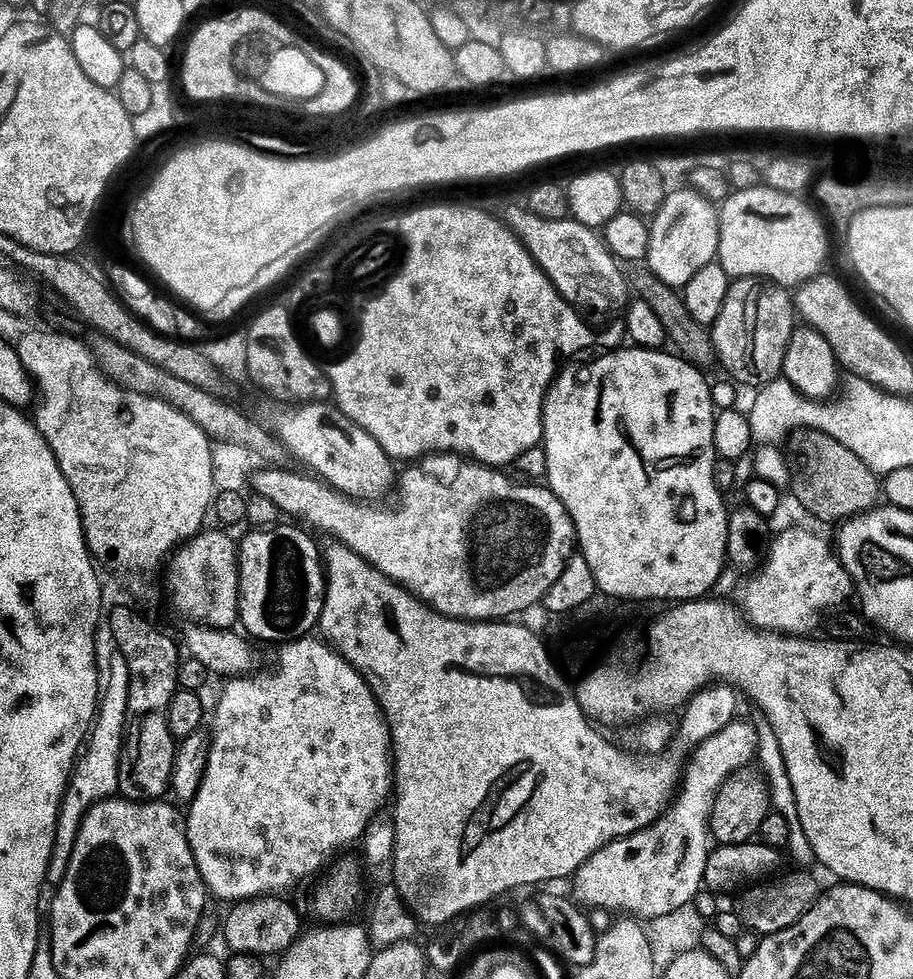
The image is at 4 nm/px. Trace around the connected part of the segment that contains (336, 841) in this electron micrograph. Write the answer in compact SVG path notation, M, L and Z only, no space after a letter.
M297 638L285 645L280 656L280 672L276 672L273 676L262 676L260 678L232 678L227 681L228 689L224 692L224 697L220 700L220 705L216 708L216 742L210 746L210 753L208 755L208 769L204 772L204 781L198 790L198 794L191 800L189 812L186 812L186 831L188 833L188 841L192 847L192 853L196 859L198 870L202 874L205 884L208 885L209 893L213 897L221 896L222 899L228 900L227 902L239 902L242 900L255 900L258 896L267 896L269 894L284 894L287 888L292 888L295 884L300 884L303 880L308 880L324 863L327 865L333 859L332 855L335 854L339 848L344 848L347 844L363 841L364 834L367 832L368 827L372 825L373 820L381 815L380 807L384 803L389 803L390 793L394 788L393 772L394 764L390 759L392 756L392 734L388 731L388 725L380 711L380 704L376 701L376 695L372 692L372 687L368 685L368 681L336 651L335 648L329 646L323 639L308 640L309 638Z

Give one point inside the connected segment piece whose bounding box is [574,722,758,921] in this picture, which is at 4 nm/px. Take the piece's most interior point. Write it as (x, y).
(653, 873)

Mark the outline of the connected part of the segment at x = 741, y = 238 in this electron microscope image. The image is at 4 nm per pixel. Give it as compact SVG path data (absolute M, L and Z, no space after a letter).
M759 186L733 191L719 205L718 263L733 281L771 280L773 284L781 286L801 286L825 271L828 232L816 217L817 209L803 204L802 200L799 195Z

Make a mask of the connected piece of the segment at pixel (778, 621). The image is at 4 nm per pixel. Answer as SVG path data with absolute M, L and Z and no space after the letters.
M794 528L780 535L772 544L772 553L767 553L766 561L759 569L748 589L744 592L742 611L756 628L763 628L766 632L778 632L796 638L801 634L808 634L812 627L821 620L829 610L839 609L850 596L853 595L854 585L841 563L835 549L822 540L818 533Z

